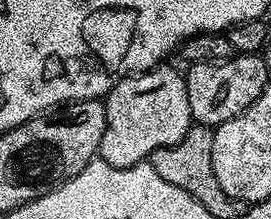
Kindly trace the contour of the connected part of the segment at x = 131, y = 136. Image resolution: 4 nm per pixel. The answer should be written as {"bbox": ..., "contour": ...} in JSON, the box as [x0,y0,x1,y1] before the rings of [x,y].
{"bbox":[98,63,192,169],"contour":[[[164,63],[148,73],[126,77],[105,98],[105,135],[101,135],[98,156],[118,169],[144,164],[153,151],[177,143],[192,127],[187,79]]]}

